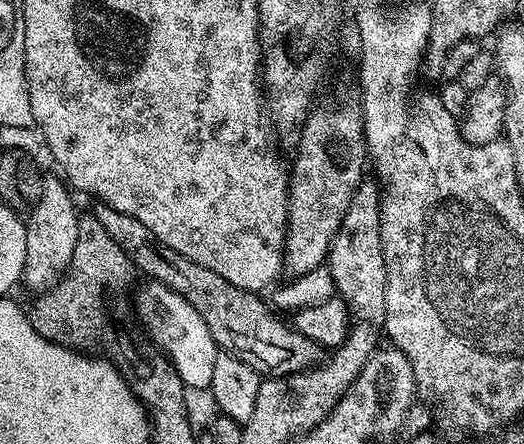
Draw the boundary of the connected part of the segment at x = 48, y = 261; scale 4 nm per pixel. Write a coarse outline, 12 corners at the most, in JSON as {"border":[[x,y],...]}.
{"border":[[45,175],[26,216],[22,284],[32,294],[62,279],[81,213],[69,185]]}

